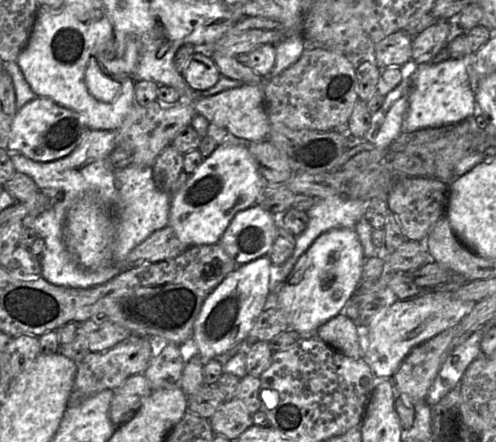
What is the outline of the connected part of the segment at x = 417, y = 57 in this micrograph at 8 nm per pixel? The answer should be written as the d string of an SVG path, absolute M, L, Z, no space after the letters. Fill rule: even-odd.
M437 20L412 39L412 59L418 64L431 62L448 43L451 24L447 20Z

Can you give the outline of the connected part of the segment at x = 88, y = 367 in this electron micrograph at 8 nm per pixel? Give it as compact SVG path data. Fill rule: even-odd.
M131 336L105 352L89 352L77 363L77 373L68 407L81 404L105 389L118 389L130 376L143 373L153 357L153 345L149 338Z

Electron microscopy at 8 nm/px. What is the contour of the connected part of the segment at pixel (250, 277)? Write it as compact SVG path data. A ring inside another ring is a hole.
M268 255L238 265L205 299L194 322L192 337L198 355L203 361L216 359L250 335L257 318L266 309L272 266Z

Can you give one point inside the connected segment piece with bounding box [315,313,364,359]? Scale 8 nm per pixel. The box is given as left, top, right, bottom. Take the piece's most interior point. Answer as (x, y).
(340, 332)

